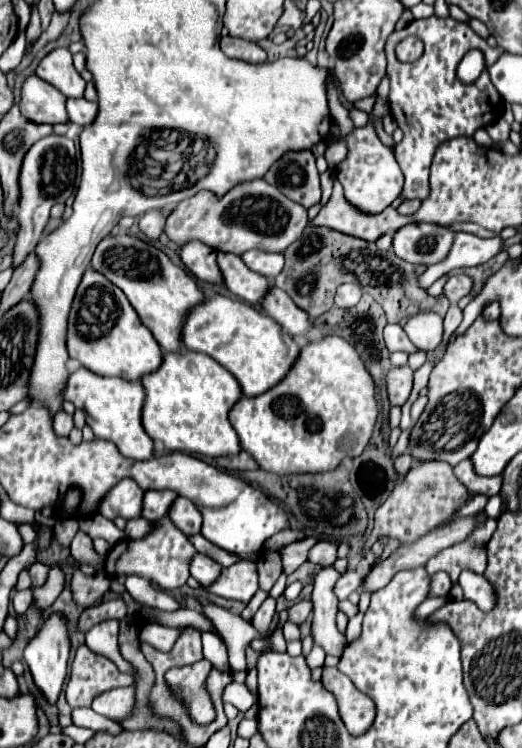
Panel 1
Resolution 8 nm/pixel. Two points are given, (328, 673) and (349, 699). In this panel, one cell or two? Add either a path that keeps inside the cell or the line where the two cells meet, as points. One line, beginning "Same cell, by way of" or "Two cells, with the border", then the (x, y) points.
Same cell, by way of (336, 688)

